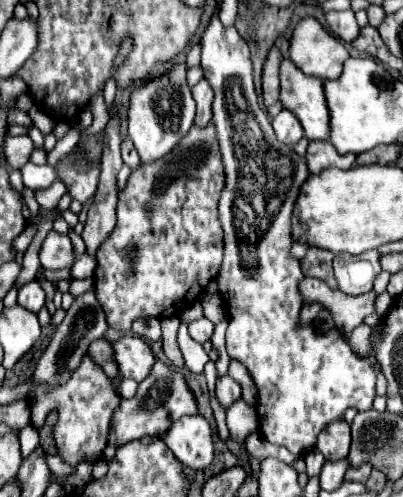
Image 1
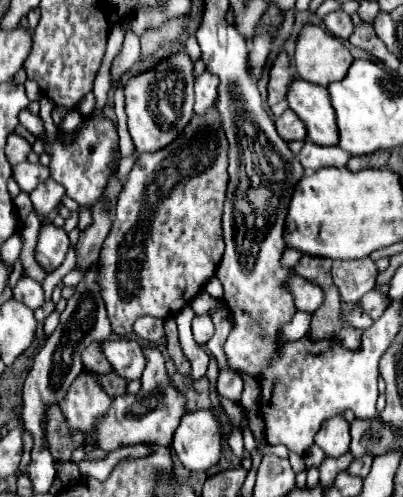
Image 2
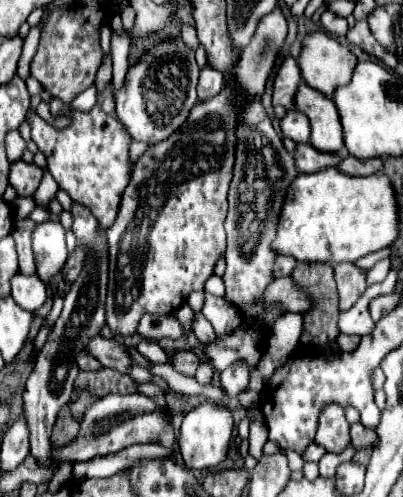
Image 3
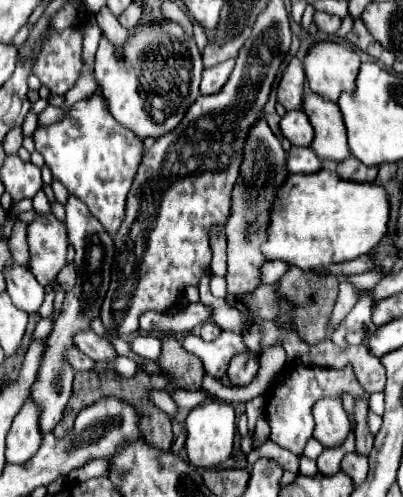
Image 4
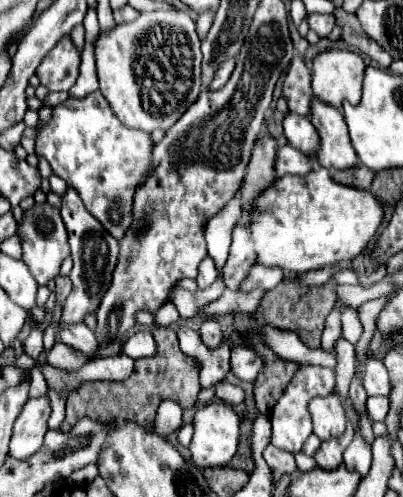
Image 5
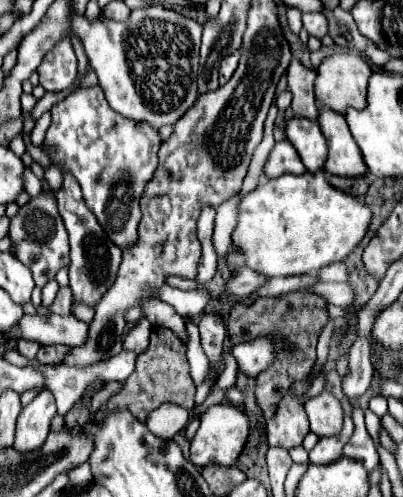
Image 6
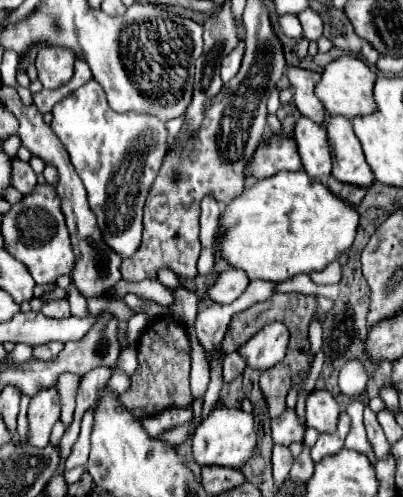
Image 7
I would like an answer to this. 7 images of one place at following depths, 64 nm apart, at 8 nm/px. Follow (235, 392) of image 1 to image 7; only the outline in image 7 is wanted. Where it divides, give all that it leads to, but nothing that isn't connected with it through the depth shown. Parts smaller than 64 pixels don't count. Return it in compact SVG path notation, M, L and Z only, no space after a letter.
M270 322L252 340L248 340L244 348L238 348L238 352L248 360L250 368L268 370L284 358L288 338L288 328L282 322Z

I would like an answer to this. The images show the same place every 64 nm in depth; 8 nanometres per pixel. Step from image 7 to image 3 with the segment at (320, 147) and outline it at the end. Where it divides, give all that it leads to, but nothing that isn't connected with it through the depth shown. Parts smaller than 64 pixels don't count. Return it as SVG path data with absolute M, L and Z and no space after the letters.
M288 110L286 116L282 118L280 126L282 126L282 134L286 138L294 140L296 144L310 140L310 124L308 124L308 118L302 112Z

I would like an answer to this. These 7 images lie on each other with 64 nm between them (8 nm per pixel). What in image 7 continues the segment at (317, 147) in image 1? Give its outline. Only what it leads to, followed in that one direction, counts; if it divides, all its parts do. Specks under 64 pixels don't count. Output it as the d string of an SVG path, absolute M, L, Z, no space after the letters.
M270 134L268 142L260 142L252 154L252 160L244 168L244 176L264 180L280 170L300 170L302 162L298 156L296 142L282 134Z

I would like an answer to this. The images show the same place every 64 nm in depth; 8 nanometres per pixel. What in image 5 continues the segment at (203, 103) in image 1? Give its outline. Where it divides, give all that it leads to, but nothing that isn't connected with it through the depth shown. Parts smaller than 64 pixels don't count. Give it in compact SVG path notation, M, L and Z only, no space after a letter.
M236 58L224 60L224 64L220 64L220 68L218 68L218 72L216 72L216 80L212 80L212 84L208 86L208 90L218 90L218 88L222 88L222 86L228 82L234 66L236 66Z

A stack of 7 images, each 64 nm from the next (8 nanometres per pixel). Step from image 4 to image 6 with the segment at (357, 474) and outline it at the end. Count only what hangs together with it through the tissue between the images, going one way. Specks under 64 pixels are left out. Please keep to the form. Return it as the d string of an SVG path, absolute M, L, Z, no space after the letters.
M362 408L352 410L352 420L354 420L354 434L348 440L348 444L344 446L344 456L352 456L356 460L362 460L364 468L368 468L368 472L372 472L378 464L378 452L374 448L372 438L366 432Z

